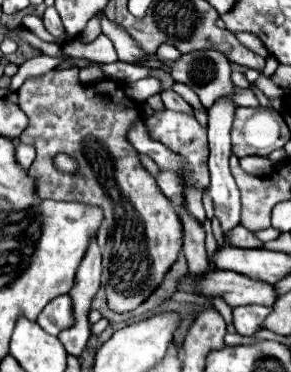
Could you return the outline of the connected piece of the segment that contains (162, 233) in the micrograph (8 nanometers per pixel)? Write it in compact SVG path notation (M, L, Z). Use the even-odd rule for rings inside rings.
M75 65L49 71L41 77L27 79L17 91L19 107L27 113L29 125L21 133L21 143L31 143L37 151L29 175L35 179L35 193L39 199L55 201L83 201L103 207L109 239L103 249L103 285L107 289L109 307L117 313L135 309L143 299L147 299L161 283L167 269L175 263L177 253L183 245L183 227L175 205L161 193L155 177L141 167L139 153L129 143L127 133L141 117L139 105L127 97L122 83L112 80L99 81L93 85L83 85L79 81L79 69ZM57 153L73 155L79 163L79 175L67 175L55 169L53 157Z

